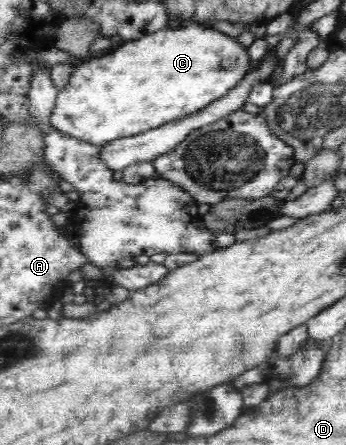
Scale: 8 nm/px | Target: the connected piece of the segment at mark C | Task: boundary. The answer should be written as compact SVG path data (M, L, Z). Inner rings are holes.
M188 22L177 23L177 25L172 25L149 34L147 37L137 39L137 41L131 40L125 42L118 49L105 52L105 57L95 58L91 56L91 61L85 61L85 63L81 63L79 67L75 67L71 77L69 77L67 81L67 87L63 87L57 95L55 107L53 107L51 115L49 115L49 124L53 129L59 131L59 133L71 134L71 137L77 138L81 142L89 142L98 146L102 146L107 142L113 142L119 138L142 134L144 131L161 127L161 125L165 125L165 123L169 123L169 121L175 121L175 119L181 119L181 117L185 117L185 115L191 115L191 113L195 113L195 111L207 107L209 103L213 103L213 101L225 97L225 95L227 95L227 93L229 93L229 91L231 91L231 89L233 89L233 87L235 87L235 85L250 71L251 61L254 61L254 59L249 53L249 49L239 44L236 38L219 32L213 27L203 27L203 25ZM223 59L235 59L237 61L236 67L233 69L223 69L221 66L221 61L223 61Z

